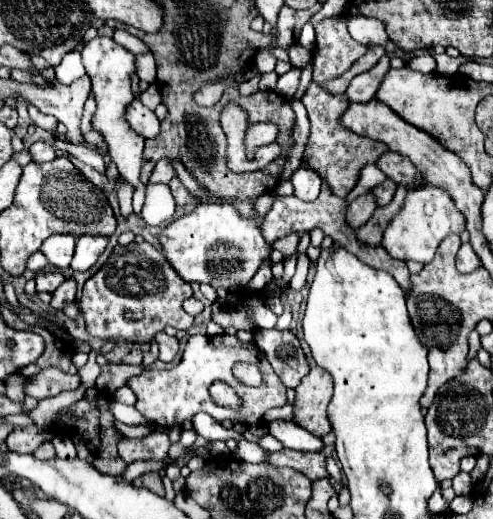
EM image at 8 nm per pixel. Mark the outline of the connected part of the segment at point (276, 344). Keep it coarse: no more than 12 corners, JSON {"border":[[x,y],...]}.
{"border":[[291,331],[257,333],[285,387],[295,389],[309,373],[301,343]]}

